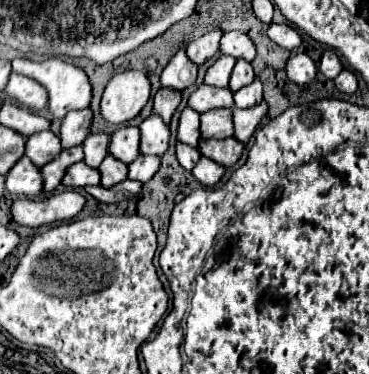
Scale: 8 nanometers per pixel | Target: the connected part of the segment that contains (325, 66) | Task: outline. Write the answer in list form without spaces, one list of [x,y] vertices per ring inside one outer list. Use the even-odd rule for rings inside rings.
[[[326,50],[320,58],[320,64],[318,64],[318,70],[326,76],[326,78],[336,78],[342,70],[342,64],[340,64],[340,58],[336,56],[334,50]]]

